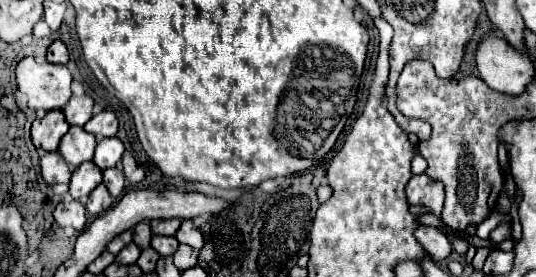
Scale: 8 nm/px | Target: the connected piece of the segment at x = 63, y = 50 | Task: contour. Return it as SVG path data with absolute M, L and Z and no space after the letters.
M61 39L53 41L51 47L47 49L47 61L49 63L61 63L61 65L65 65L69 61L69 51Z

